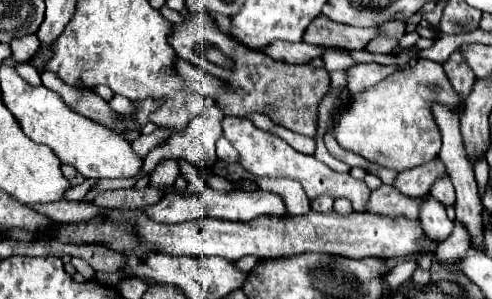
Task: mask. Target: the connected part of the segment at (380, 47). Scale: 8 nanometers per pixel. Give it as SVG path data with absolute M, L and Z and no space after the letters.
M378 37L369 42L364 50L371 53L391 54L398 44L399 40Z

